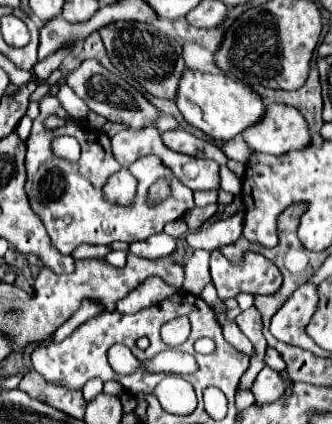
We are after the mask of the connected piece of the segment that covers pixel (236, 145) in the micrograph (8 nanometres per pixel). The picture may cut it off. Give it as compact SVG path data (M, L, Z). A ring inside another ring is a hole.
M238 135L236 139L232 139L230 143L224 143L222 151L226 153L226 157L228 157L228 159L240 161L240 163L244 163L244 161L248 159L248 155L250 155L250 147L242 141L242 137L240 137L240 135Z

